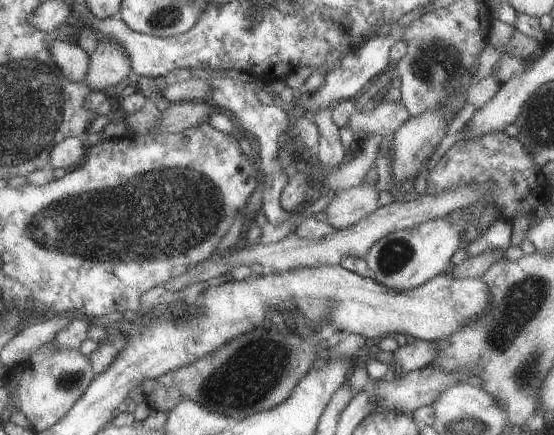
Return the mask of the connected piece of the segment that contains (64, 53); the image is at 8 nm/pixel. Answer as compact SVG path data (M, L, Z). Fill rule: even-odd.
M54 42L50 46L54 64L58 64L58 68L62 70L62 74L70 80L70 82L84 82L84 76L88 76L88 66L90 66L90 56L84 54L84 50L80 50L74 44L68 42Z

